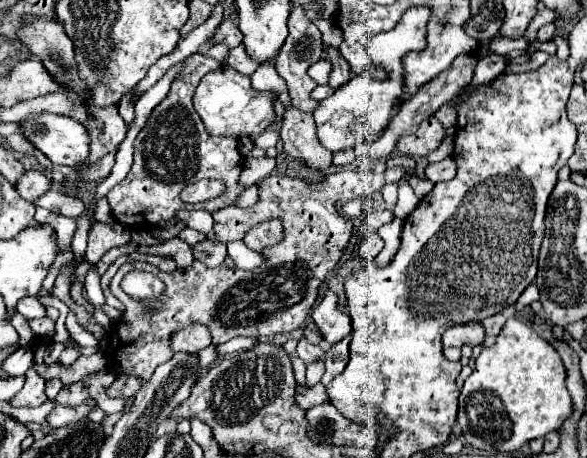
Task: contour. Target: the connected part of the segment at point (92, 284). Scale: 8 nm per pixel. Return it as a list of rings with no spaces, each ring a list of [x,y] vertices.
[[[93,266],[87,272],[84,289],[86,291],[88,299],[91,301],[91,304],[93,304],[95,307],[101,307],[106,302],[100,285],[101,276],[97,273],[96,269],[97,268]]]

